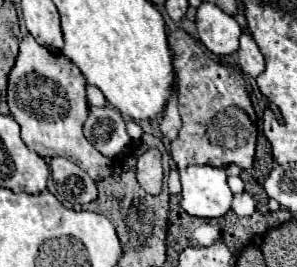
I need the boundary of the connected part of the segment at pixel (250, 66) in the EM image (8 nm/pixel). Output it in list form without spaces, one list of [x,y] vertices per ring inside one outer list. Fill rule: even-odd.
[[[246,32],[240,36],[240,48],[238,48],[238,64],[242,68],[244,74],[248,76],[258,76],[260,72],[264,72],[264,56],[258,50],[256,42],[252,40],[252,36]]]

